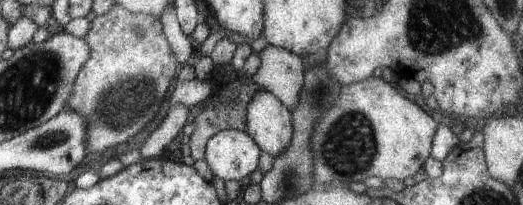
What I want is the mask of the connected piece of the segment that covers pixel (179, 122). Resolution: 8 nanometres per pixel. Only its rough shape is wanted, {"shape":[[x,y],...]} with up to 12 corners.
{"shape":[[168,107],[162,121],[138,149],[159,158],[186,125],[187,108]]}

